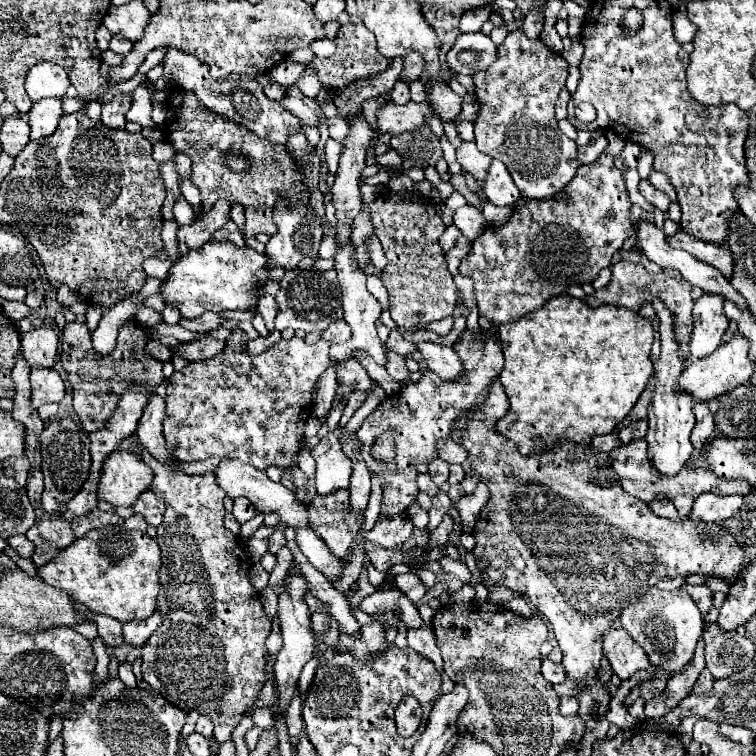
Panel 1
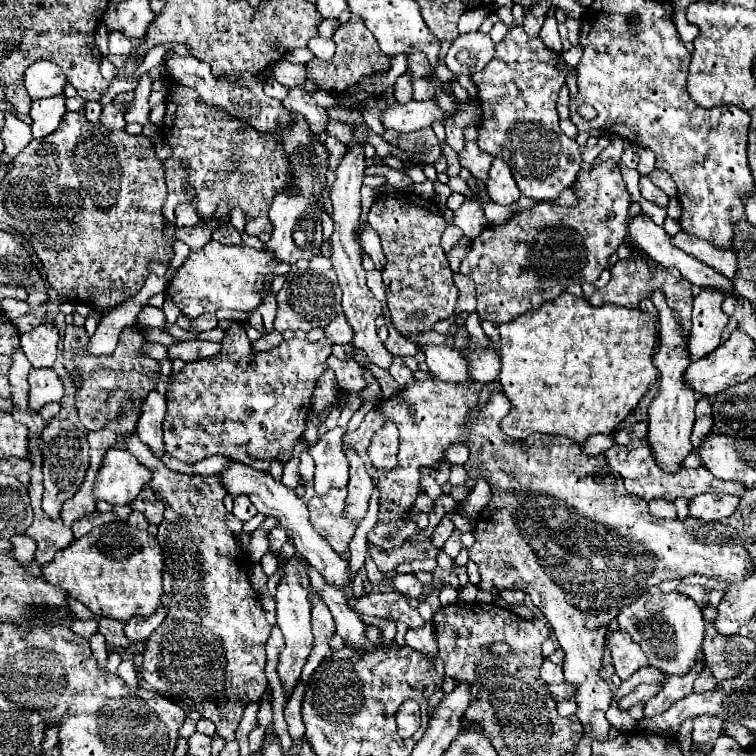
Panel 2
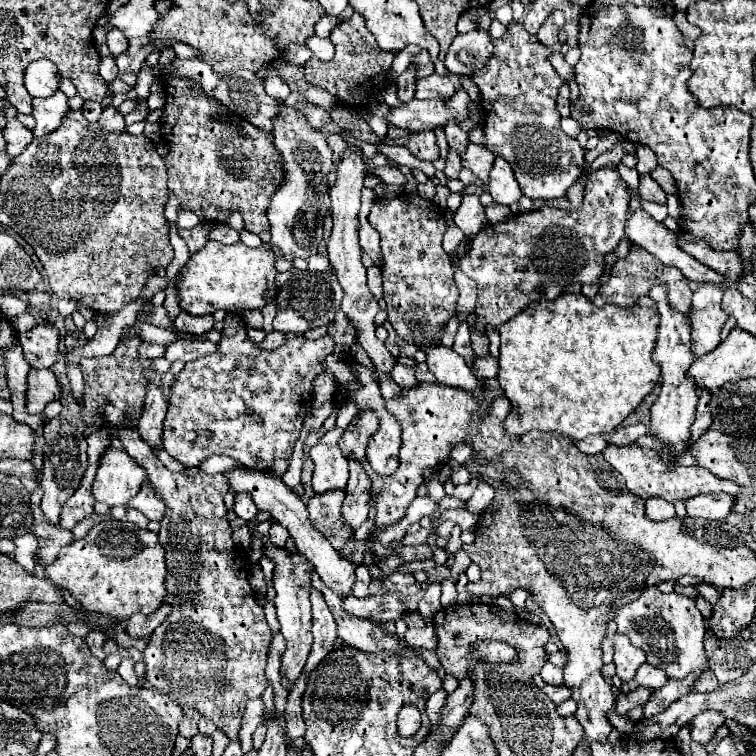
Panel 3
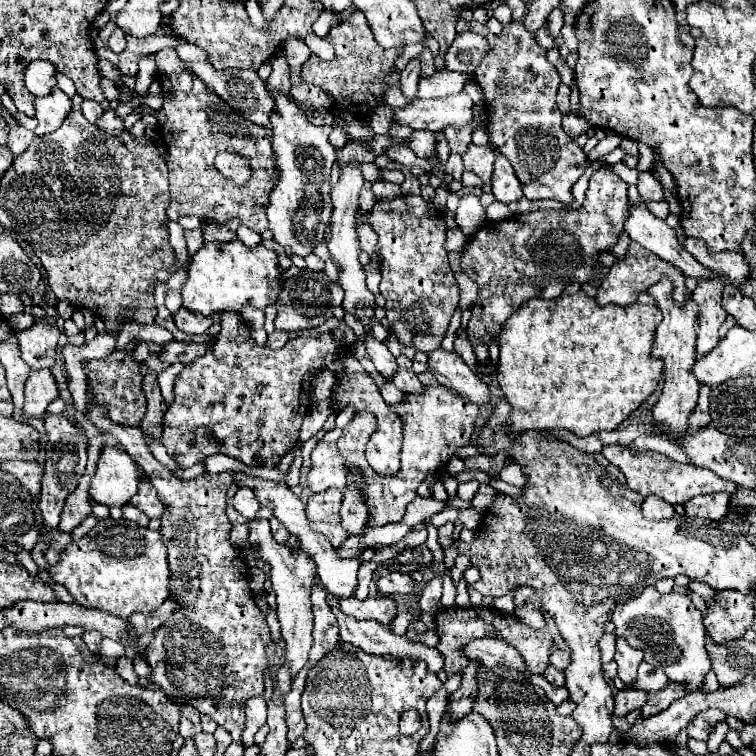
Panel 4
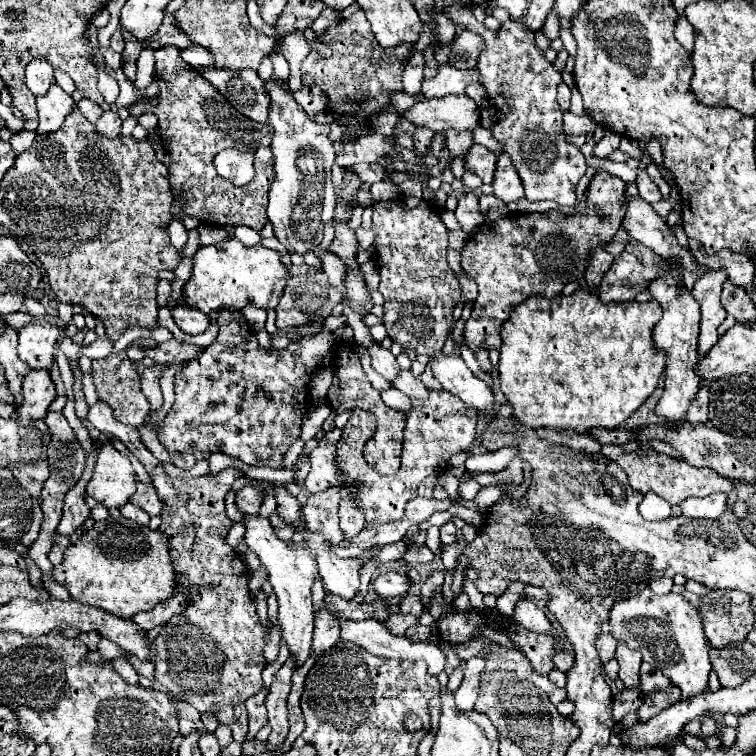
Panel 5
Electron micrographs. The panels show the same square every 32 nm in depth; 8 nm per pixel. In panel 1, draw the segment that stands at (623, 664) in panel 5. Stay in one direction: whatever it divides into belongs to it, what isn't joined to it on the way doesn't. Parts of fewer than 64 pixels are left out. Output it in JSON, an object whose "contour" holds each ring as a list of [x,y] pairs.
{"contour":[[[610,628],[604,634],[604,654],[620,680],[628,680],[634,672],[650,666],[646,652],[622,628]]]}

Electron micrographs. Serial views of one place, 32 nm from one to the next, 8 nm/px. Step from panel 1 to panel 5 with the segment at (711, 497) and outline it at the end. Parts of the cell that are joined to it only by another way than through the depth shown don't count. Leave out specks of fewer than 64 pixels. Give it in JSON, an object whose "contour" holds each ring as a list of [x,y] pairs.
{"contour":[[[710,494],[704,498],[684,500],[680,504],[682,514],[688,518],[718,518],[726,508],[726,494]]]}

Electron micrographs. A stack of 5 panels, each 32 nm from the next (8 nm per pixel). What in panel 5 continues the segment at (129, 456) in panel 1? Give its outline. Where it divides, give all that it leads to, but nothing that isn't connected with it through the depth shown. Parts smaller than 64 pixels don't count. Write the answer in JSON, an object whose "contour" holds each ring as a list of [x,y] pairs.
{"contour":[[[102,442],[96,448],[94,474],[88,480],[86,494],[106,508],[120,508],[136,492],[136,474],[126,456],[112,444]]]}

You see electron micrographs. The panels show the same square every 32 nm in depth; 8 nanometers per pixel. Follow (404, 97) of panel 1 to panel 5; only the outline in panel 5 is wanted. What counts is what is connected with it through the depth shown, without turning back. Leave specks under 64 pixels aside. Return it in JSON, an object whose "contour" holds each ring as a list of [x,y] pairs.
{"contour":[[[414,52],[414,56],[408,60],[404,70],[404,92],[406,94],[418,94],[424,80],[424,52]]]}

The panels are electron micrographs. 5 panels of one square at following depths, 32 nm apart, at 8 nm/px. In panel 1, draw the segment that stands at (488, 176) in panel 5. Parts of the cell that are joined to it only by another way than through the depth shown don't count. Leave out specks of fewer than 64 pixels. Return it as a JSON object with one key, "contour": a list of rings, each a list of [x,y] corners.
{"contour":[[[462,142],[462,146],[456,150],[456,156],[466,172],[470,172],[476,180],[484,180],[492,158],[488,158],[484,152],[480,152],[474,142]]]}

